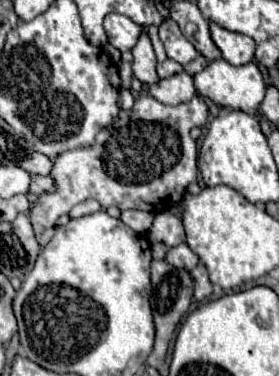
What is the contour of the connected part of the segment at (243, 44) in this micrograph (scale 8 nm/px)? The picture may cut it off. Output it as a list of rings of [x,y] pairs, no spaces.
[[[209,23],[209,31],[211,31],[211,39],[213,43],[221,49],[223,59],[231,65],[245,65],[253,61],[253,51],[255,51],[255,41],[247,35],[241,33],[233,33],[227,31],[223,27],[219,27],[217,23]]]

